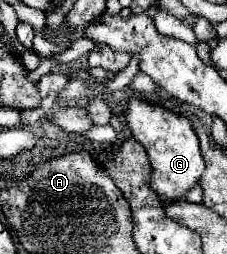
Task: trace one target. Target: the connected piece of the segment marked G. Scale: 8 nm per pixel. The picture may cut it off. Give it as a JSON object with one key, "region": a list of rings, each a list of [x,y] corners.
{"region":[[[130,96],[126,106],[126,126],[148,152],[152,166],[148,184],[150,188],[154,188],[154,192],[160,194],[164,202],[180,200],[192,186],[196,186],[200,174],[204,172],[204,160],[200,156],[198,136],[194,134],[190,122],[184,116],[166,110],[164,106],[150,104],[140,96]]]}

